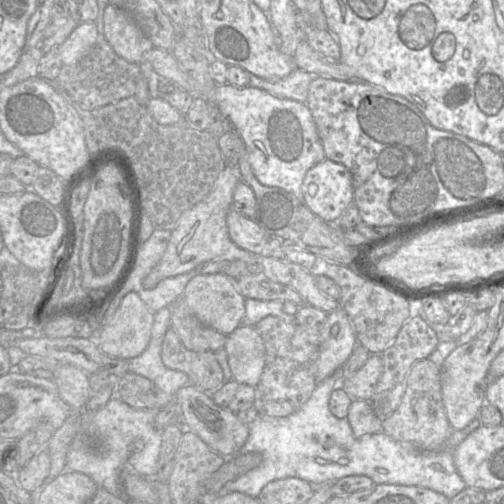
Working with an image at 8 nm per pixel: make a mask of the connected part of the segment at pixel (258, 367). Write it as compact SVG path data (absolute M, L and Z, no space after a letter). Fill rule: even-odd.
M240 325L227 335L224 348L236 382L256 387L262 376L266 350L256 327Z

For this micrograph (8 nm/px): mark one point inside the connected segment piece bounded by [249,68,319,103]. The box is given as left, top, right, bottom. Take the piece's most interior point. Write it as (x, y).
(295, 86)

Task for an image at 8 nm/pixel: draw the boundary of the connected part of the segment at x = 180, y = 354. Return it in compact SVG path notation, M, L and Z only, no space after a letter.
M172 328L166 332L161 358L167 368L184 372L190 384L205 393L215 392L226 382L215 353L188 350Z

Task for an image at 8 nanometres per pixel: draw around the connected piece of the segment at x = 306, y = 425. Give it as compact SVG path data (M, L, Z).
M342 367L317 384L311 397L294 413L285 417L258 416L249 424L250 434L240 452L259 452L263 456L261 464L233 481L227 482L220 494L240 492L257 498L261 490L271 481L295 477L306 480L314 487L331 484L341 478L351 475L365 475L374 484L396 484L404 486L419 486L431 489L451 499L463 491L467 485L458 474L454 465L453 449L457 447L470 433L481 426L478 418L471 421L464 429L453 430L442 449L422 451L409 443L396 441L384 432L365 435L360 438L354 436L347 418L335 417L329 409L332 391L342 380Z

